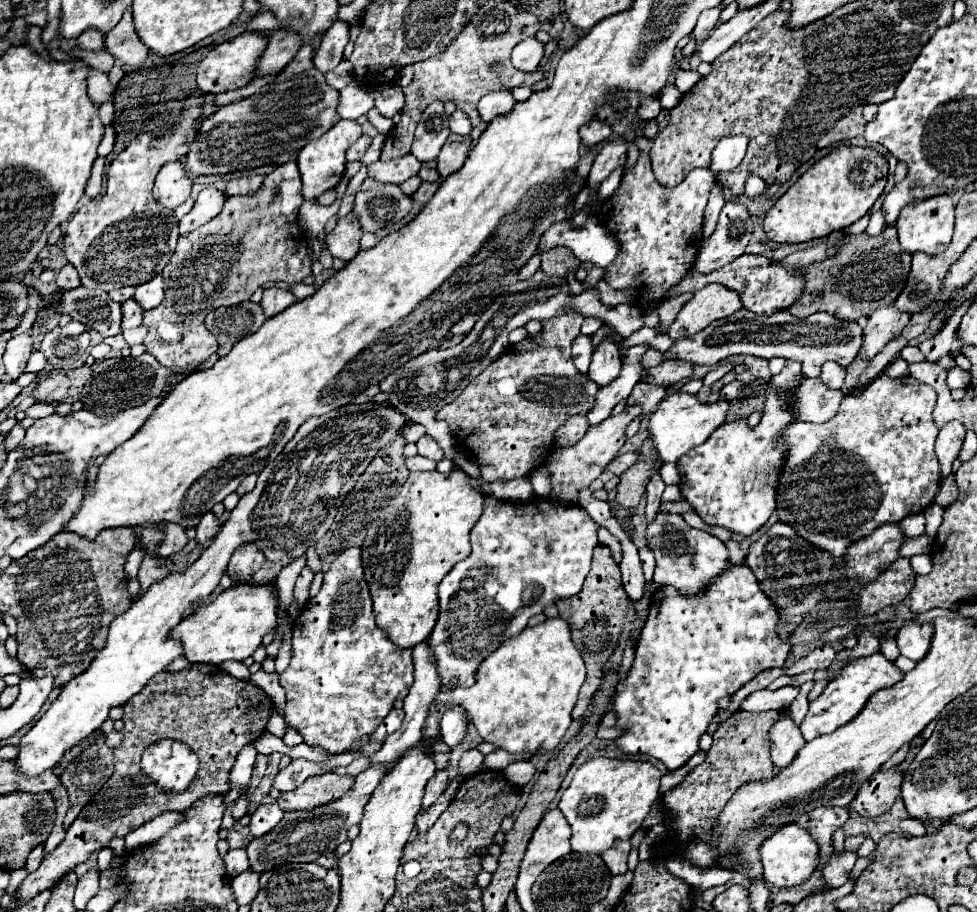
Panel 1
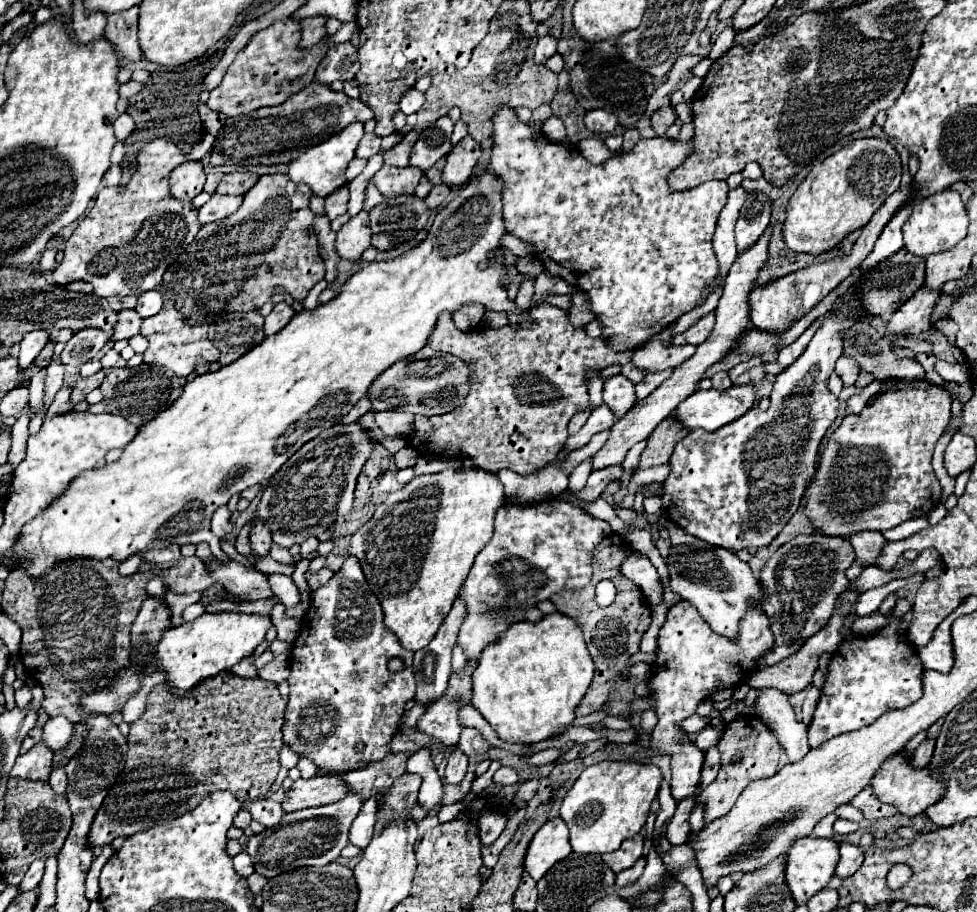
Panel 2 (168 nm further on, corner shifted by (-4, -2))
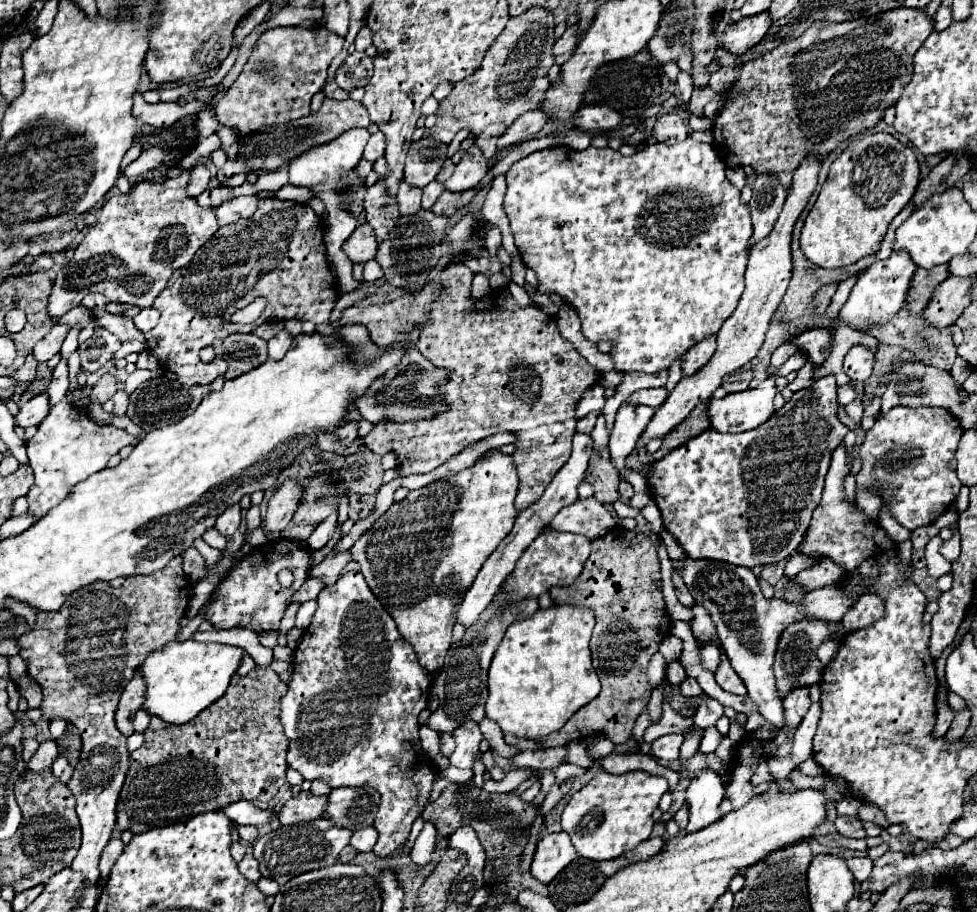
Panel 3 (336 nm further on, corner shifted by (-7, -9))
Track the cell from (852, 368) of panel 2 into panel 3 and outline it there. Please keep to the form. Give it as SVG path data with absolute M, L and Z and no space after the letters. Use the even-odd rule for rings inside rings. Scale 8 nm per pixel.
M851 347L849 353L845 355L845 361L843 361L843 371L849 375L849 379L855 383L855 381L867 381L869 375L871 375L871 369L873 369L873 361L875 361L875 355L865 349L865 347Z

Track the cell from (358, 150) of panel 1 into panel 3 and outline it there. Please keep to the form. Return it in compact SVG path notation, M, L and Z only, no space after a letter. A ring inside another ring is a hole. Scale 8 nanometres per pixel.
M377 131L375 135L371 135L371 139L369 139L367 147L365 147L363 159L367 159L367 161L373 163L375 159L379 159L379 157L383 157L383 155L385 155L385 137L383 137L381 131Z

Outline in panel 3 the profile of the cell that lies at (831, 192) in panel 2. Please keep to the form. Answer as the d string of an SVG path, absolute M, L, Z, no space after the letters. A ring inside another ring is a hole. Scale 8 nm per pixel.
M869 133L851 141L833 161L827 181L805 219L799 237L803 255L823 269L839 269L875 253L893 217L913 197L917 183L917 157L893 135Z

